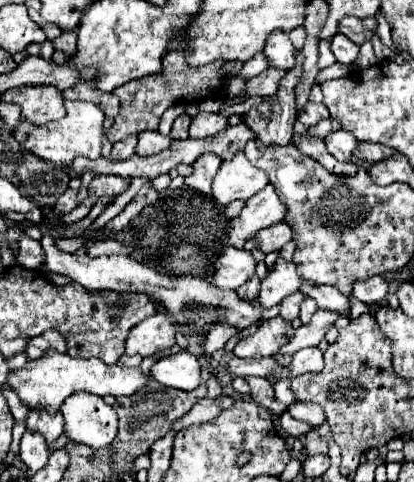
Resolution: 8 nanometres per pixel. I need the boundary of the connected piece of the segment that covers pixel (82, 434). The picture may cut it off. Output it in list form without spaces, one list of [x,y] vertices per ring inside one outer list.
[[[78,392],[62,404],[64,436],[90,448],[108,446],[118,432],[118,418],[100,396]]]

